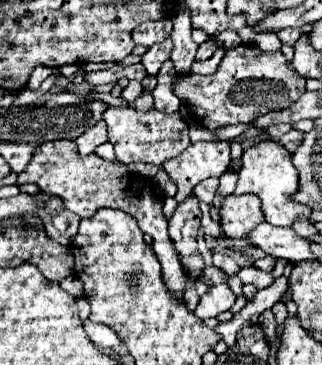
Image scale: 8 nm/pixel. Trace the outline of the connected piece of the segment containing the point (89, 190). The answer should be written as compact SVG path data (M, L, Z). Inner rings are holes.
M47 141L33 151L29 165L25 167L23 173L19 173L17 185L23 185L23 183L37 183L43 193L59 197L63 201L63 205L69 211L77 213L79 217L91 217L91 213L95 213L95 209L99 209L99 207L123 209L123 211L131 213L137 219L141 231L149 233L153 237L153 251L161 263L161 275L163 275L165 287L171 291L171 295L177 301L183 301L185 271L181 267L179 255L175 253L169 233L167 233L167 219L163 217L163 211L161 211L165 201L159 195L159 191L151 179L143 181L141 177L135 177L127 169L127 165L105 161L105 159L97 157L95 153L81 157L77 153L75 141ZM143 191L145 191L145 195L153 191L153 197L143 197Z

